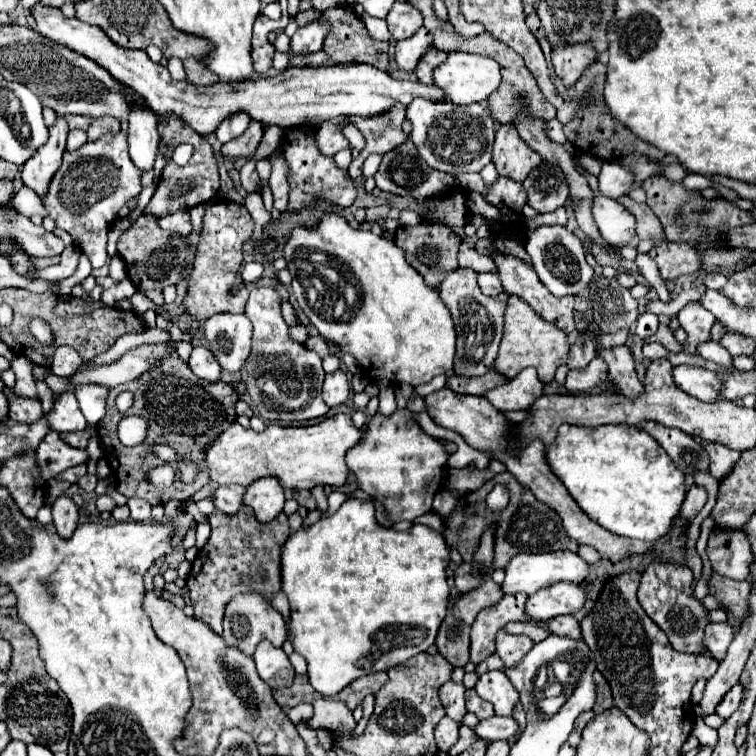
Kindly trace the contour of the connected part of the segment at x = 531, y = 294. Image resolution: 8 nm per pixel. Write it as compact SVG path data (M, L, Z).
M502 256L502 258L494 258L496 266L498 266L498 276L502 280L502 286L506 292L520 296L522 300L526 300L536 314L540 314L544 320L552 322L554 326L558 326L560 330L564 330L566 334L576 332L576 322L574 322L574 296L568 298L556 298L548 292L548 288L542 286L538 274L534 272L534 268L530 264L524 264L522 260L514 258L514 256Z

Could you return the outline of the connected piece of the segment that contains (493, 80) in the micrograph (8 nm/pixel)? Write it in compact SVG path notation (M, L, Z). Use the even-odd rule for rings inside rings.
M450 52L448 60L434 70L434 84L448 94L452 104L484 102L500 86L500 66L496 60L486 56L468 52Z

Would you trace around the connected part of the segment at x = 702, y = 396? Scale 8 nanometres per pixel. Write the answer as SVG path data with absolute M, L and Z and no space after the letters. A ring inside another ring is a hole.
M676 366L672 374L678 388L702 402L718 402L722 398L722 382L716 372L698 366Z

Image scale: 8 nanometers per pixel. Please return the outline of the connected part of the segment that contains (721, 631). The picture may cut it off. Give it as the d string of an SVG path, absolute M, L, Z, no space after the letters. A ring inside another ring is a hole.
M710 622L706 626L706 634L704 634L704 646L706 650L712 654L712 658L716 658L718 662L726 656L726 650L730 646L734 638L734 628L732 624L728 622L722 622L722 624L716 624L716 622Z

